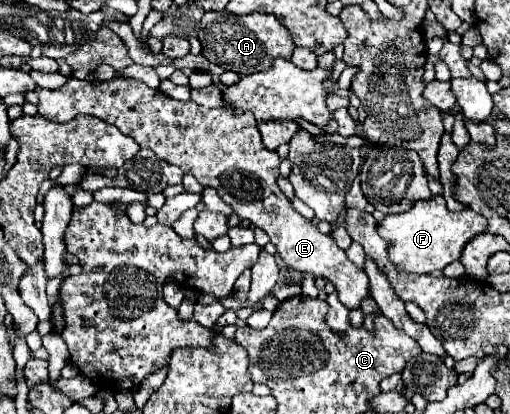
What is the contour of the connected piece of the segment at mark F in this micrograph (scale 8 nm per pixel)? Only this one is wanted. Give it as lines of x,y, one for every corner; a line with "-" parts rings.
433,196
423,202
417,202
411,210
403,214
385,216
385,220
379,222
379,234
391,242
391,262
399,270
413,274
431,274
433,270
443,270
447,264
459,260
465,244
473,236
485,232
485,228
487,220
483,220
483,216
475,214
469,208
461,212
449,212
443,196

